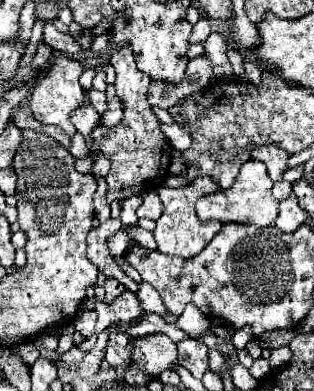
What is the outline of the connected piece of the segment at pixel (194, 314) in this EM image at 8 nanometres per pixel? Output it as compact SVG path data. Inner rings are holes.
M186 304L184 312L178 318L178 328L182 328L188 336L198 338L202 332L210 330L210 320L206 314L202 314L194 304Z

